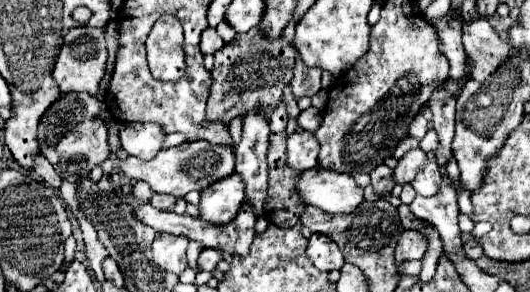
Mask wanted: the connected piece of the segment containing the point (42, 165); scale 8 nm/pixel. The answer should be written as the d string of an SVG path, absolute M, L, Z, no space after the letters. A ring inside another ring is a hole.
M37 153L35 157L33 157L33 171L43 179L43 181L47 181L51 187L59 187L59 183L61 183L61 177L55 173L55 169L51 167L51 163L47 161L47 157L43 155L43 153Z

